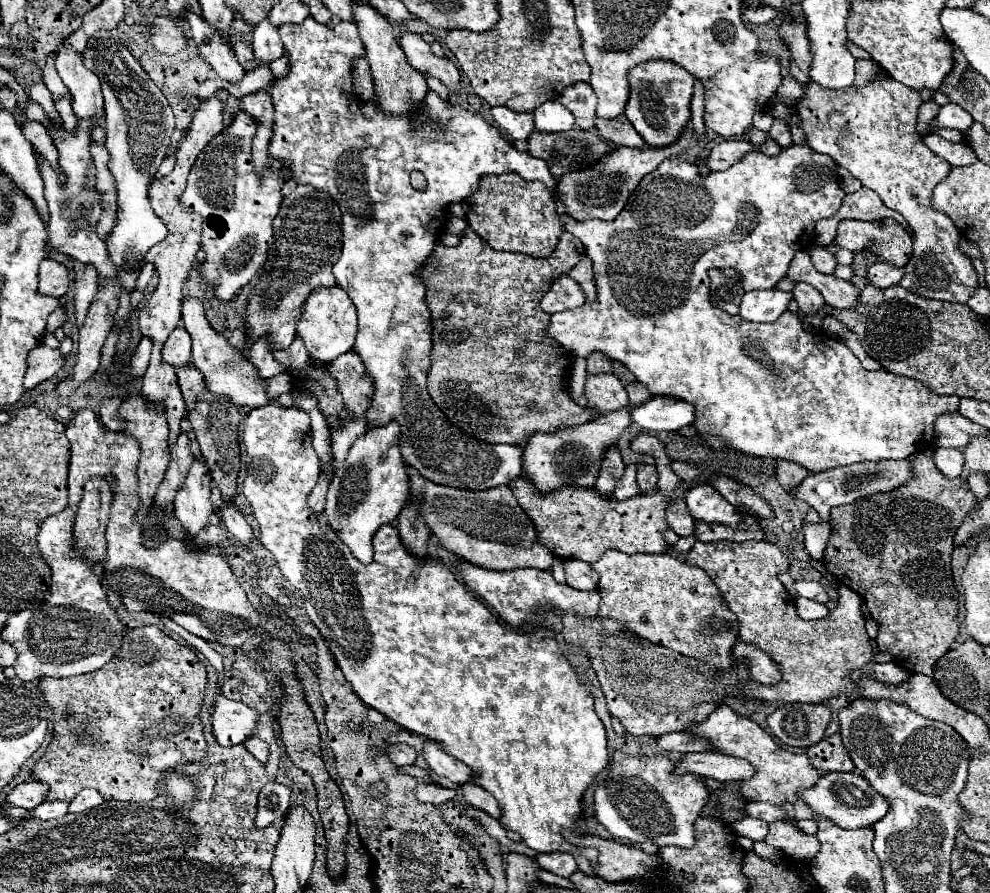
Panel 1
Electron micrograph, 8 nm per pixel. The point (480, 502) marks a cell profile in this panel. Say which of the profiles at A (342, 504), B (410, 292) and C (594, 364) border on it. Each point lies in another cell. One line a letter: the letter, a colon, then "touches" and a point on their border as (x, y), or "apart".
A: touches (409, 486)
B: touches (458, 487)
C: apart

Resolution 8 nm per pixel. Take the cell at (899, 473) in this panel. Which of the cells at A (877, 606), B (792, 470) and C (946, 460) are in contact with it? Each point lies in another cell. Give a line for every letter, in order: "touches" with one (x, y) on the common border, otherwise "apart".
A: touches (875, 492)
B: touches (801, 482)
C: apart

